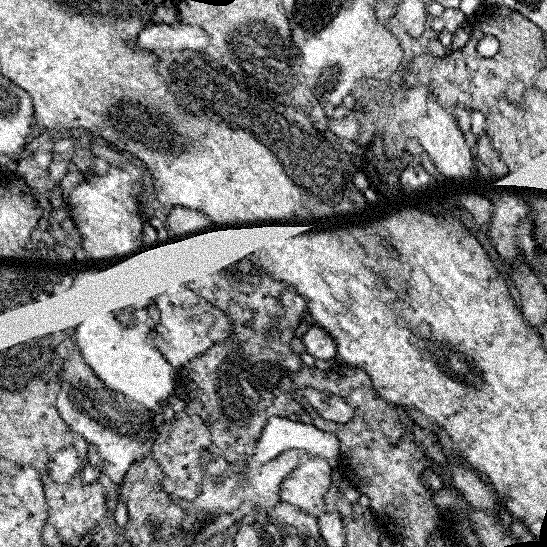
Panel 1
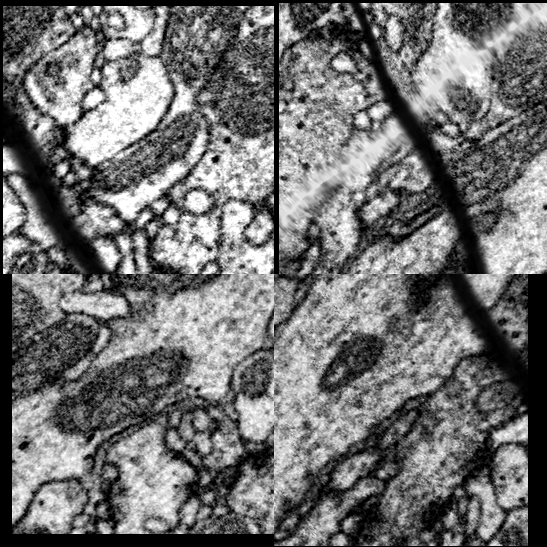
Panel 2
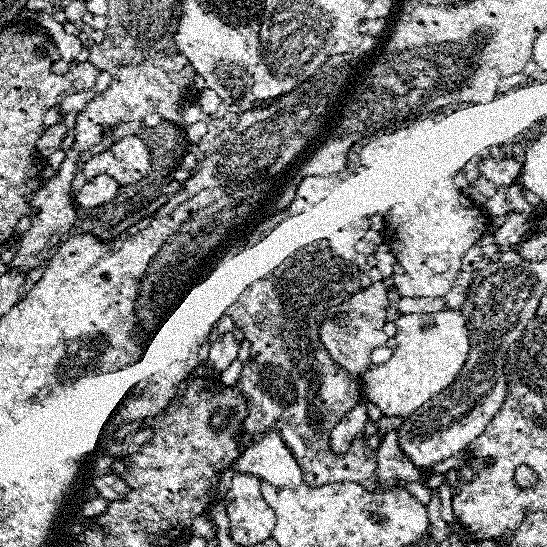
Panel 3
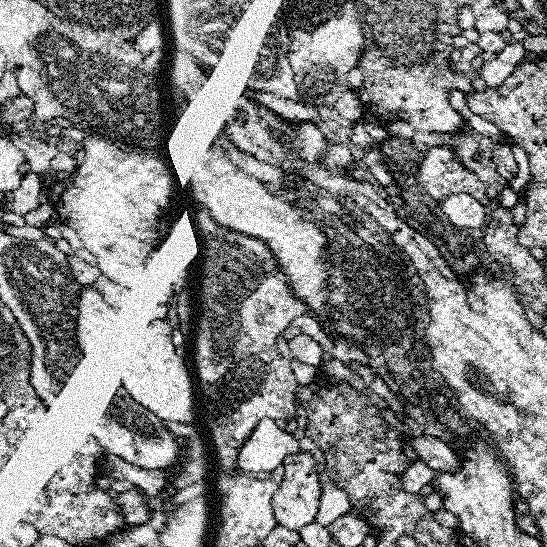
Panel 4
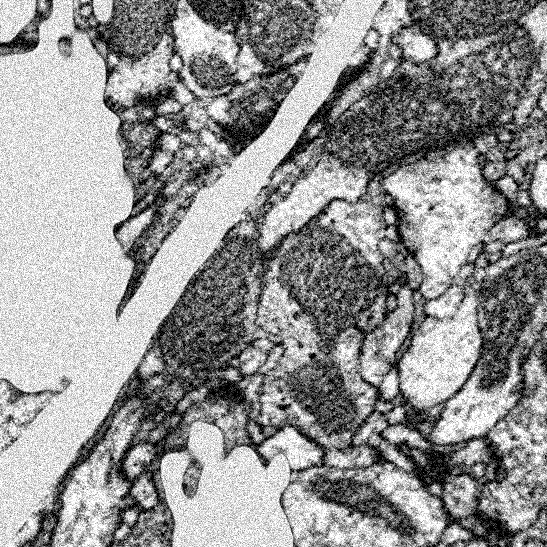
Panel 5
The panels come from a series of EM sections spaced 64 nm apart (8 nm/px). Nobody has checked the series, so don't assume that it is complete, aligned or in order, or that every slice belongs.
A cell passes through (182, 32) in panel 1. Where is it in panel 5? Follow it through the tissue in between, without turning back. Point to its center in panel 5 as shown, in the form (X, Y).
(413, 44)

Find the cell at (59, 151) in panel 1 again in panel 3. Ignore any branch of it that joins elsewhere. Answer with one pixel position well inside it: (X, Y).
(504, 173)

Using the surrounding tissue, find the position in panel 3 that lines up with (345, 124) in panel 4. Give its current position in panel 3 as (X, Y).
(215, 118)

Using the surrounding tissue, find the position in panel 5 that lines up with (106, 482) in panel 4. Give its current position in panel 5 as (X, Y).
(484, 470)

